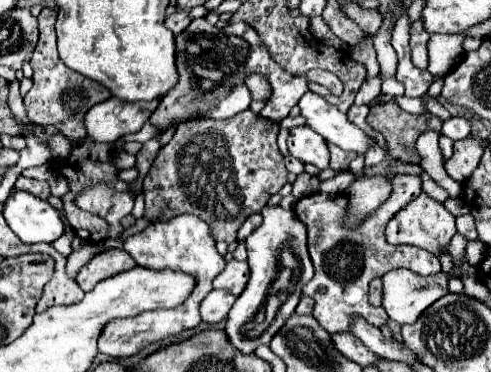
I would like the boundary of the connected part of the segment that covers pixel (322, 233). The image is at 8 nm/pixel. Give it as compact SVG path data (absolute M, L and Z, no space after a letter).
M392 176L390 178L392 192L382 202L380 208L376 208L372 214L368 214L358 226L346 228L346 208L348 198L346 194L322 193L304 196L296 202L294 212L300 218L300 222L306 226L308 232L308 252L314 264L314 278L302 286L302 294L310 296L314 300L314 318L326 328L330 334L336 332L350 332L350 318L354 314L362 316L368 324L382 326L388 322L384 308L374 308L368 302L368 284L374 278L382 278L386 272L396 268L412 270L420 276L438 274L442 270L440 260L434 258L430 252L416 248L416 246L392 246L384 238L384 228L406 204L416 200L420 196L420 178L418 176Z

